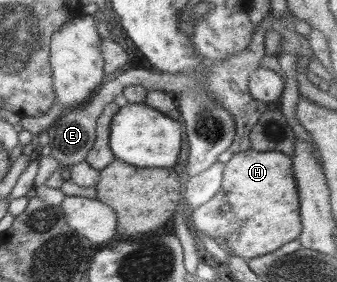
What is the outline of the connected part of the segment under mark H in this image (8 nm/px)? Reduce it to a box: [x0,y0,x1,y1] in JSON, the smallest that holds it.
[189,148,303,260]

